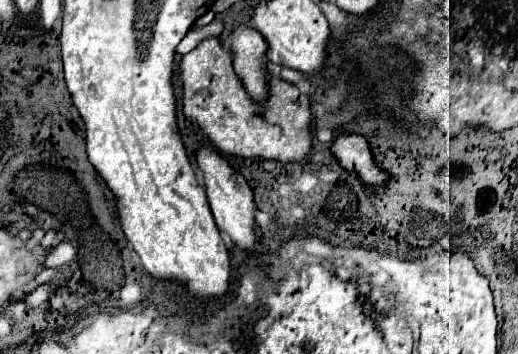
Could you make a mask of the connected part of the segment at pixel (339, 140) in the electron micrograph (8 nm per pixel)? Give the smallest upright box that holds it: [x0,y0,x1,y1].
[330,133,388,185]

